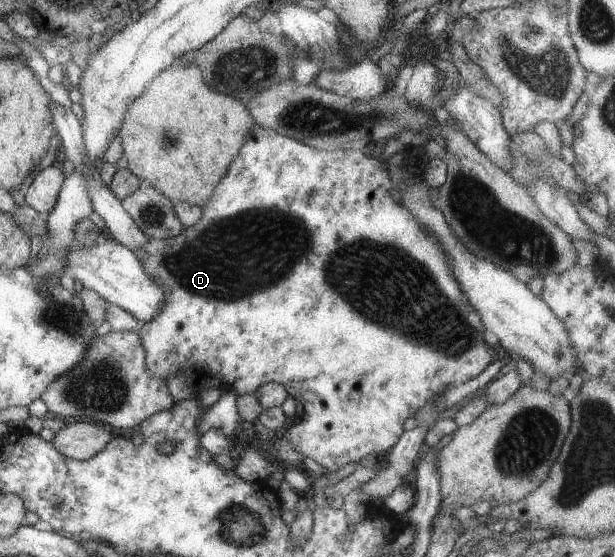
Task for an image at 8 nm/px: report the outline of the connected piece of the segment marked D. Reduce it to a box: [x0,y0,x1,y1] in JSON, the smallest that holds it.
[137,124,494,476]

